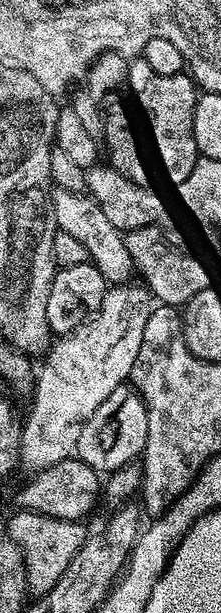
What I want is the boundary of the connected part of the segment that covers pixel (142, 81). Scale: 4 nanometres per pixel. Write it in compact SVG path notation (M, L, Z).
M137 57L129 64L128 89L133 90L133 99L145 118L149 139L153 142L153 159L157 162L155 175L166 179L170 185L179 184L189 177L199 158L193 132L193 114L199 88L188 74L164 75L156 71L145 57Z

